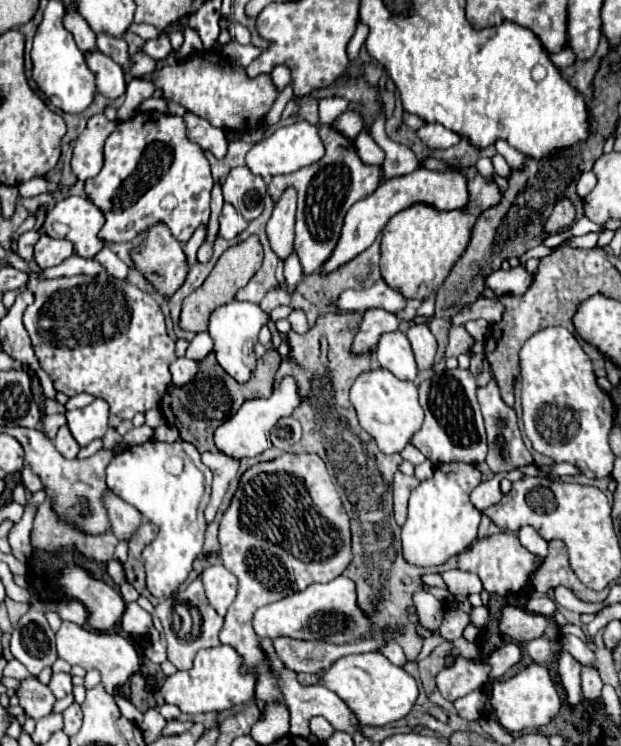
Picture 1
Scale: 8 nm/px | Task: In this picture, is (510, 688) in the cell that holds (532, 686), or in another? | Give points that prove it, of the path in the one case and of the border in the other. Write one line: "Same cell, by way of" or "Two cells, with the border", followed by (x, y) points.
Same cell, by way of (521, 688)

